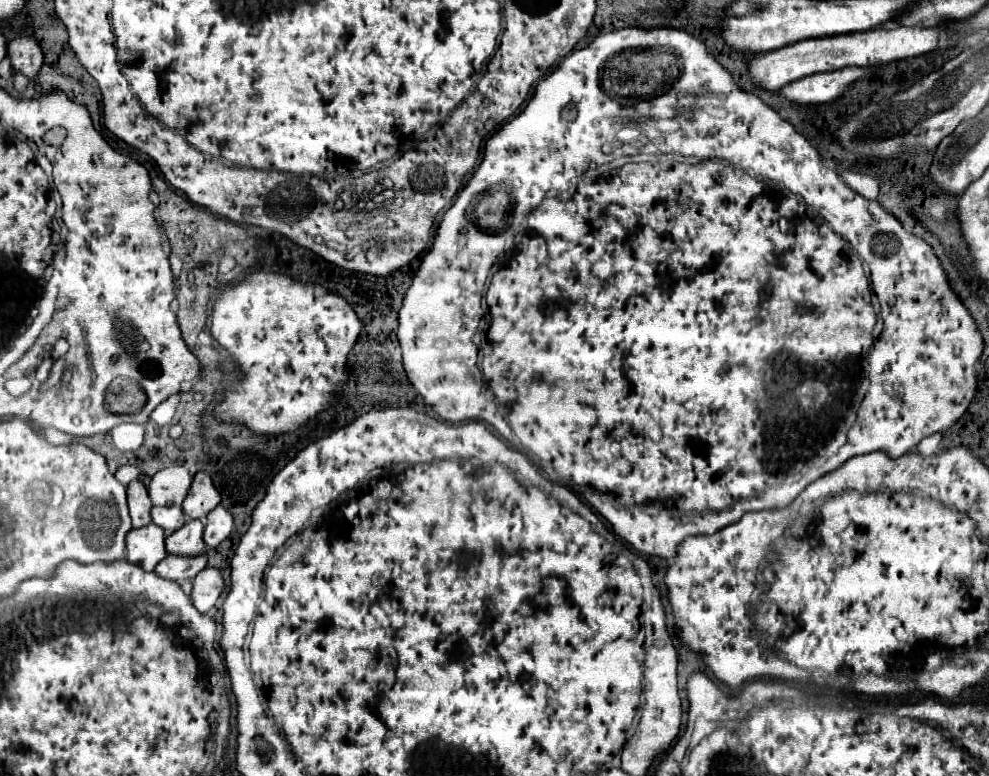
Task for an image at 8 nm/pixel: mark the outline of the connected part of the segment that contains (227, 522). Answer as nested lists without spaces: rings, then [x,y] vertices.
[[[218,504],[208,516],[206,516],[206,526],[204,526],[204,542],[208,548],[216,548],[224,538],[230,536],[234,528],[234,518],[232,514]]]

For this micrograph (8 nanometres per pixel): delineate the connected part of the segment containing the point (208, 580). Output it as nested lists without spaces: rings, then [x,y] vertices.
[[[204,568],[194,578],[194,588],[192,588],[192,594],[190,594],[192,606],[200,614],[208,614],[214,608],[218,596],[222,594],[222,588],[224,588],[222,572],[218,568]]]

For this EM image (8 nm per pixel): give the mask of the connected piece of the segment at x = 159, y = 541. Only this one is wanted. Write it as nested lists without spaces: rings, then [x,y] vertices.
[[[150,524],[140,530],[130,530],[126,536],[126,560],[138,564],[146,572],[152,572],[156,564],[166,556],[164,550],[164,532],[156,524]]]

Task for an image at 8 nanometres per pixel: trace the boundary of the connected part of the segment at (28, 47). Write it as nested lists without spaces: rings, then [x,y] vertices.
[[[14,38],[8,42],[8,60],[14,72],[24,74],[28,80],[36,82],[42,68],[42,50],[34,38]]]

